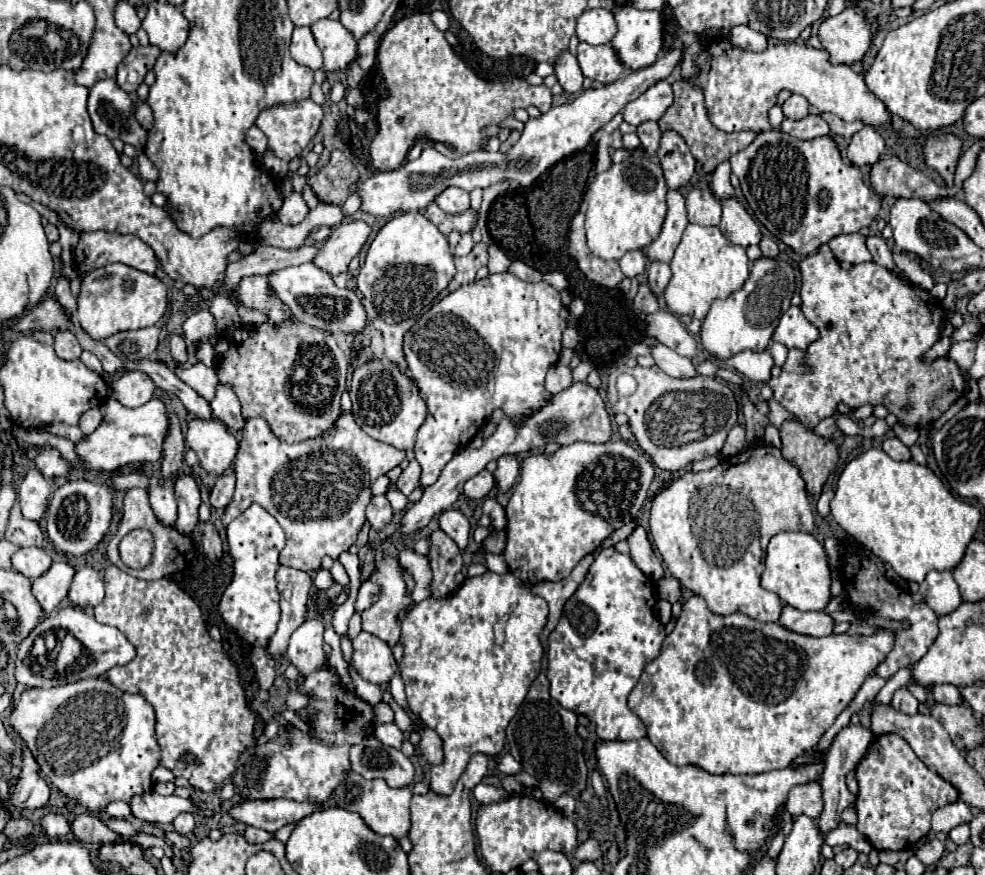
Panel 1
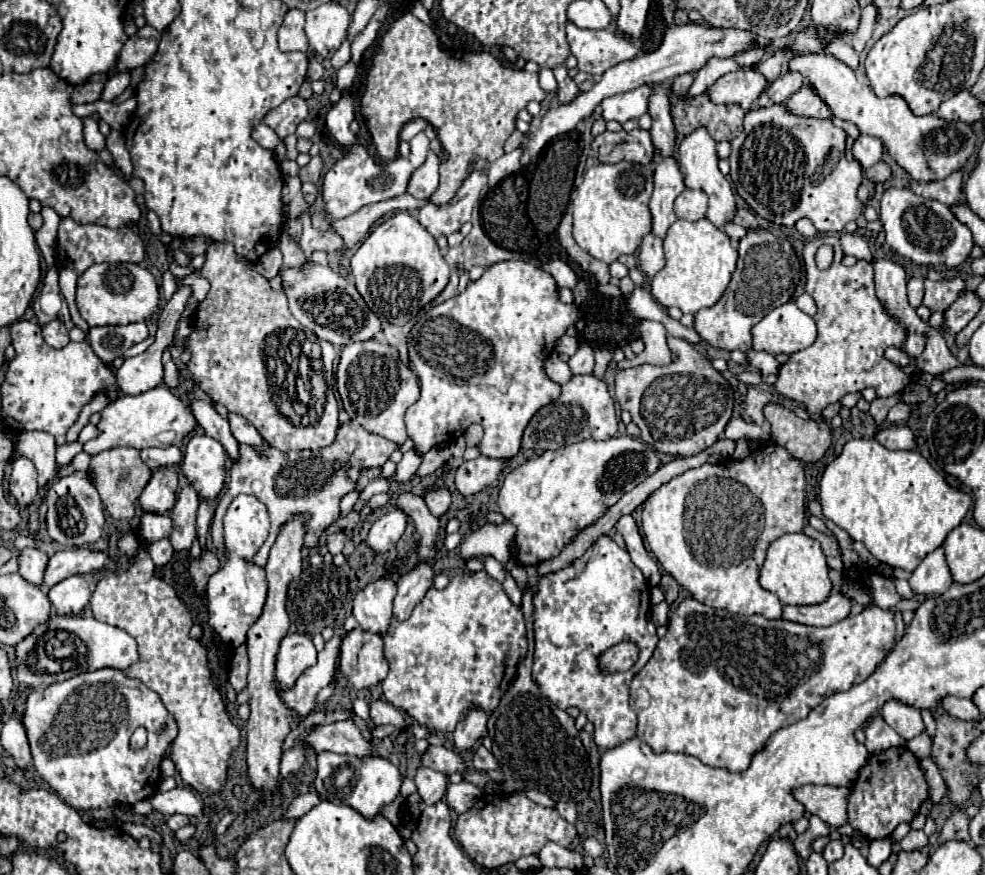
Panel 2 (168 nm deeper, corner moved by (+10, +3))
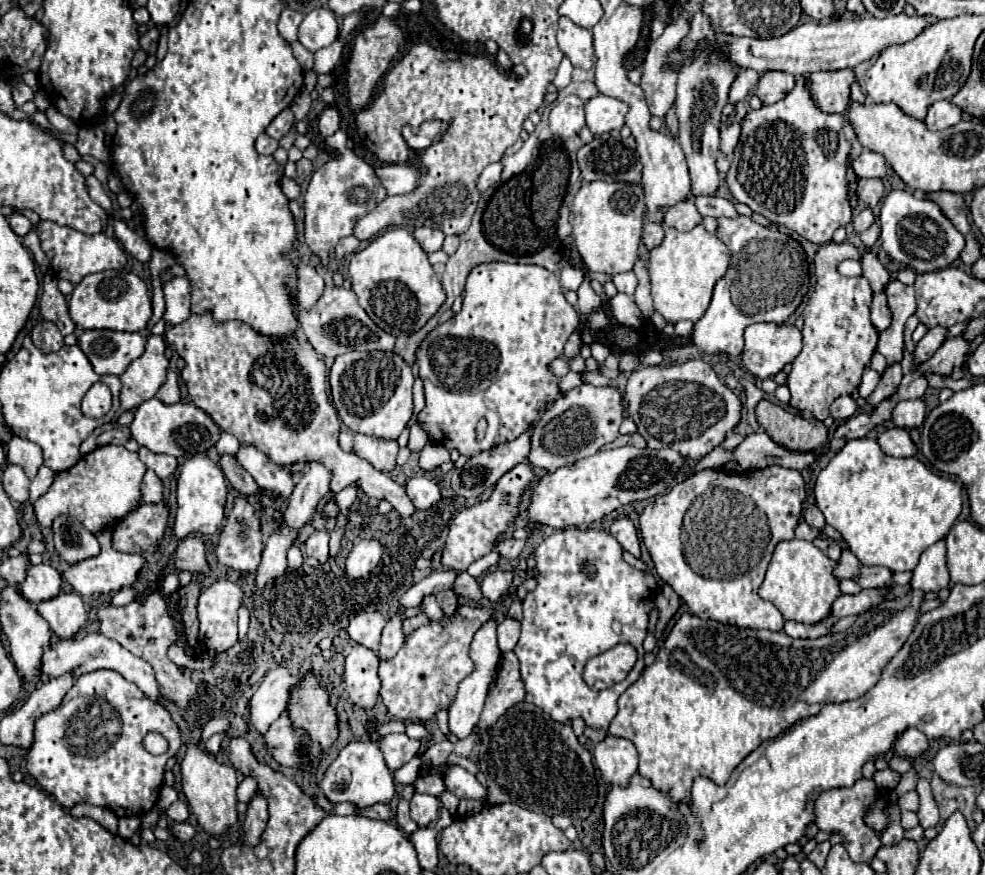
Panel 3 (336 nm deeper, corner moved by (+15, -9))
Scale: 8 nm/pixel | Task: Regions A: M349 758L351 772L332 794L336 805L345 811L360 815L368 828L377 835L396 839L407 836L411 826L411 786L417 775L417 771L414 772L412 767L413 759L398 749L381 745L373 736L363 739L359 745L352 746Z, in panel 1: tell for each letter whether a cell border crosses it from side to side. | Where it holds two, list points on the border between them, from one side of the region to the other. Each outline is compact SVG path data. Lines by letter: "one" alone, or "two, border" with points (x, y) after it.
A: two, border (351, 771), (369, 779), (381, 778), (392, 788), (410, 788)

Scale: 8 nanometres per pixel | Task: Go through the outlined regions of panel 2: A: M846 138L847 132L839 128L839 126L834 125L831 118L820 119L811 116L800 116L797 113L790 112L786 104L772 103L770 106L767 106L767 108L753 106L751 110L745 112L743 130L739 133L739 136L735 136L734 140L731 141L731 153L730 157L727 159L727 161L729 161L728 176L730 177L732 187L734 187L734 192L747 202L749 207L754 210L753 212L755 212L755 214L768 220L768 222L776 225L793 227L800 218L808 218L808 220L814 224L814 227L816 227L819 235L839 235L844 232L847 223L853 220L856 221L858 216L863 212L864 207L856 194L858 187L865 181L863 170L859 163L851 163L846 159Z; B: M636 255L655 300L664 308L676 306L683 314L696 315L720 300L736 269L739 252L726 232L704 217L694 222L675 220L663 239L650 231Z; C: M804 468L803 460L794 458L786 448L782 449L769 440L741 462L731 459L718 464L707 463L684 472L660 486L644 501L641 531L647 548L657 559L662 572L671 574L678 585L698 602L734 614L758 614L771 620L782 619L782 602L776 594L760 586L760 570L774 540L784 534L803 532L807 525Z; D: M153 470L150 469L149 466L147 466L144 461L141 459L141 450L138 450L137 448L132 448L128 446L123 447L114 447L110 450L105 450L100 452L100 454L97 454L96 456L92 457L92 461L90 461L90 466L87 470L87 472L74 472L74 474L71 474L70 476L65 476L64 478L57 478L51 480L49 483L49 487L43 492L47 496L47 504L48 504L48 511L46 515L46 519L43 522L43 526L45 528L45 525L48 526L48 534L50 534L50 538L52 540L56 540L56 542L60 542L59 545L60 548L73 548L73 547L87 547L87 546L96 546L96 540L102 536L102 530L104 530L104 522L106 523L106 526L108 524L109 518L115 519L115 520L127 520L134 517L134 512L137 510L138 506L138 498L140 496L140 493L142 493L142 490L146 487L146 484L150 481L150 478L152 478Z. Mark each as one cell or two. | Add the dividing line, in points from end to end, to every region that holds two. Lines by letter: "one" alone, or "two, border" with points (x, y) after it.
A: one
B: two, border (663, 239), (664, 262), (650, 280)
C: one
D: two, border (88, 472), (88, 476), (98, 492), (102, 508), (108, 518)

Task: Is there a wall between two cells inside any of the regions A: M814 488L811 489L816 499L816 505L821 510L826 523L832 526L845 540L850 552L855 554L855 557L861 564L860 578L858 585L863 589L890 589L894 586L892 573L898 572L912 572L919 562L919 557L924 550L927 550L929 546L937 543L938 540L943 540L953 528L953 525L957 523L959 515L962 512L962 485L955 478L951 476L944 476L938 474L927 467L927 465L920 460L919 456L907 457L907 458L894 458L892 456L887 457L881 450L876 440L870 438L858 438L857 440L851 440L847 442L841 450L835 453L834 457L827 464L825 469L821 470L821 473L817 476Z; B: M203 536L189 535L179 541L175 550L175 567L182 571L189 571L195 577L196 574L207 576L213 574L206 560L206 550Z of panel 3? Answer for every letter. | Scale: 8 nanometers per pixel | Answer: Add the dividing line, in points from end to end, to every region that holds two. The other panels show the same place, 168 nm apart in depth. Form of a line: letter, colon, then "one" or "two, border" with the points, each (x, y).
A: two, border (861, 565), (883, 566), (892, 572)
B: one

